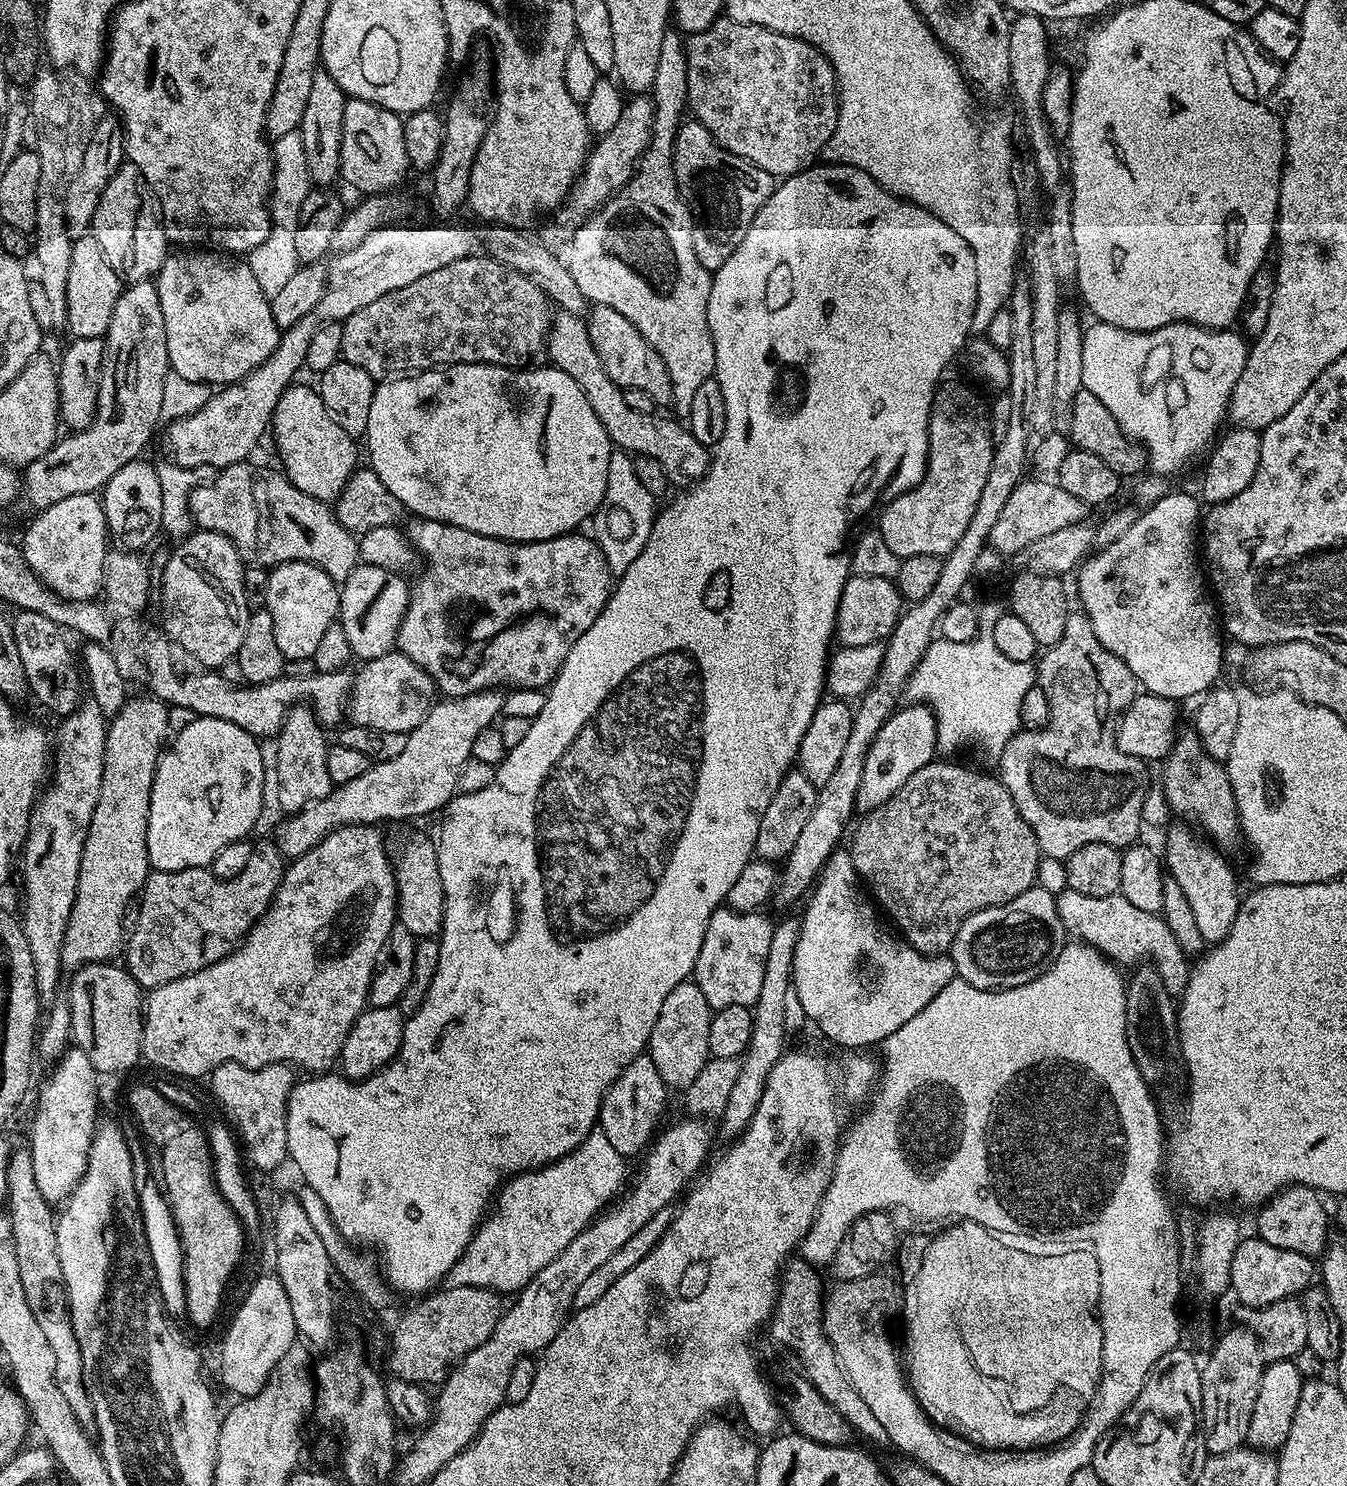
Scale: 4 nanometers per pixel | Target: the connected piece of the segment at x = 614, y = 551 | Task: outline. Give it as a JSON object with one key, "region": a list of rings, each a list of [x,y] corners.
{"region":[[[623,450],[613,451],[610,470],[606,474],[606,494],[596,507],[594,517],[594,539],[602,550],[613,577],[623,576],[634,558],[638,558],[638,554],[642,554],[642,550],[647,546],[658,511],[656,499],[649,488],[642,486],[636,473],[636,460]]]}

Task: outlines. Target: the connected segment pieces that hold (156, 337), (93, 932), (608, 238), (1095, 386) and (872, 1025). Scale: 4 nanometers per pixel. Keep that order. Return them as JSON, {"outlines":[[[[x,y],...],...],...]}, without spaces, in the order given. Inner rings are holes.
{"outlines":[[[[151,279],[129,283],[123,289],[106,333],[106,356],[110,368],[112,364],[112,385],[102,410],[87,426],[57,439],[49,452],[23,469],[22,500],[33,508],[33,513],[39,514],[74,494],[99,493],[126,462],[141,459],[140,451],[162,424],[162,389],[170,369],[166,322]]],[[[151,694],[133,695],[122,710],[107,725],[108,737],[104,747],[102,790],[98,794],[98,806],[94,806],[94,818],[90,818],[90,830],[86,834],[86,846],[82,850],[82,866],[78,874],[78,890],[74,894],[74,906],[70,910],[70,922],[66,926],[64,941],[60,947],[60,967],[75,970],[84,964],[102,964],[121,955],[126,940],[124,915],[128,903],[137,899],[148,880],[150,865],[146,850],[146,826],[150,818],[150,794],[156,773],[156,763],[162,755],[162,745],[169,739],[169,705]]],[[[665,31],[662,38],[662,51],[658,54],[658,74],[654,74],[654,82],[650,89],[650,99],[652,101],[652,138],[648,141],[648,148],[640,157],[638,171],[628,181],[628,185],[621,188],[619,192],[613,192],[612,197],[604,203],[603,206],[597,208],[581,228],[577,228],[575,235],[572,236],[570,247],[572,247],[572,260],[567,261],[569,270],[574,274],[574,282],[578,282],[578,290],[582,290],[584,297],[592,304],[605,304],[614,310],[618,310],[618,314],[622,314],[622,318],[630,318],[630,322],[634,322],[634,326],[638,326],[638,330],[642,334],[642,338],[646,338],[646,342],[650,342],[650,346],[654,346],[654,350],[658,350],[658,354],[666,362],[666,370],[670,370],[670,380],[672,382],[672,404],[676,408],[675,415],[680,418],[687,418],[690,414],[690,402],[694,402],[694,394],[698,394],[698,386],[702,386],[702,382],[713,379],[716,370],[716,355],[714,354],[714,342],[712,341],[712,331],[708,325],[708,303],[710,302],[710,290],[712,289],[713,273],[708,272],[702,266],[702,262],[698,262],[698,254],[694,254],[694,221],[692,211],[688,209],[680,195],[680,187],[676,185],[674,178],[674,170],[672,169],[672,141],[676,139],[676,131],[680,128],[682,117],[680,115],[686,112],[688,108],[688,87],[686,86],[686,54],[684,46],[686,40],[679,31]]],[[[1092,322],[1085,327],[1082,338],[1082,382],[1084,388],[1114,414],[1128,439],[1144,447],[1148,453],[1148,468],[1168,478],[1191,456],[1203,453],[1213,443],[1216,427],[1220,419],[1225,419],[1242,366],[1246,366],[1249,347],[1249,341],[1236,330],[1209,330],[1197,324],[1182,323],[1167,324],[1149,332],[1131,332],[1122,330],[1114,322]]],[[[837,850],[830,854],[830,858],[824,863],[807,900],[808,905],[805,906],[804,916],[802,915],[802,919],[800,920],[798,946],[794,950],[792,987],[796,989],[798,999],[802,1001],[802,1010],[806,1010],[809,1021],[813,1025],[816,1023],[817,1030],[826,1039],[833,1040],[834,1043],[841,1044],[844,1048],[852,1048],[848,1050],[868,1050],[871,1044],[876,1044],[876,1046],[883,1045],[884,1040],[890,1038],[890,1034],[894,1034],[894,1030],[898,1030],[898,1026],[906,1026],[906,1022],[910,1022],[910,1018],[914,1018],[914,1014],[918,1014],[918,1010],[926,1007],[951,980],[957,979],[956,966],[952,962],[951,955],[925,956],[924,953],[914,950],[914,946],[897,935],[895,931],[892,931],[893,933],[887,932],[880,925],[881,913],[878,911],[877,905],[869,899],[865,889],[862,887],[860,875],[856,873],[856,867],[852,861],[851,851],[844,850],[843,852],[843,850]]]]}

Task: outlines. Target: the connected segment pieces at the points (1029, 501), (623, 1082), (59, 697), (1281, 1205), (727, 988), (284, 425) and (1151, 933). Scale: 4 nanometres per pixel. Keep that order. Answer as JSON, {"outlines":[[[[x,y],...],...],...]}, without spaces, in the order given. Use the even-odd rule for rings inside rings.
{"outlines":[[[[1025,478],[1010,494],[987,541],[1001,557],[1008,558],[1015,552],[1027,553],[1032,544],[1038,542],[1038,538],[1046,538],[1046,534],[1054,534],[1067,525],[1083,523],[1087,519],[1086,514],[1090,512],[1087,504],[1080,498],[1075,498],[1074,494],[1067,493],[1060,484],[1048,480]]],[[[646,1054],[634,1058],[634,1062],[622,1070],[604,1096],[598,1121],[599,1131],[606,1134],[606,1139],[613,1144],[614,1150],[618,1150],[618,1154],[625,1158],[639,1157],[657,1135],[656,1127],[664,1116],[664,1099],[668,1095],[670,1089],[662,1082],[662,1074],[658,1074],[658,1066],[654,1066],[652,1059]]],[[[17,611],[11,617],[12,629],[15,641],[18,642],[18,654],[22,658],[22,666],[26,666],[26,678],[28,679],[28,690],[31,699],[36,699],[44,708],[49,708],[56,718],[69,716],[74,709],[80,707],[82,699],[82,676],[78,671],[78,660],[72,657],[68,644],[64,641],[65,633],[50,618],[44,617],[37,612]]],[[[1293,1184],[1290,1188],[1283,1188],[1278,1195],[1273,1196],[1271,1200],[1267,1200],[1259,1209],[1260,1212],[1256,1216],[1256,1232],[1255,1235],[1259,1239],[1270,1242],[1270,1246],[1278,1246],[1282,1250],[1294,1250],[1294,1254],[1302,1254],[1303,1256],[1311,1256],[1313,1258],[1323,1257],[1329,1243],[1328,1224],[1330,1228],[1330,1212],[1324,1209],[1321,1193],[1315,1188],[1307,1188],[1301,1184]]],[[[721,906],[706,926],[706,938],[702,950],[698,950],[698,962],[694,983],[702,990],[706,1002],[713,1008],[746,1006],[751,1008],[762,994],[762,974],[766,974],[766,956],[770,951],[773,921],[764,917],[763,911],[735,912]]],[[[293,382],[278,399],[273,412],[270,436],[276,439],[276,452],[280,455],[279,467],[298,490],[316,500],[334,502],[344,493],[344,487],[352,481],[352,473],[358,467],[357,441],[326,410],[319,391],[308,384]]],[[[1067,887],[1061,889],[1055,897],[1058,918],[1062,918],[1062,926],[1069,937],[1087,944],[1089,948],[1095,948],[1120,966],[1139,966],[1145,962],[1151,964],[1162,977],[1162,986],[1166,986],[1173,998],[1184,995],[1190,971],[1190,956],[1182,950],[1182,946],[1178,946],[1178,938],[1170,934],[1170,926],[1166,926],[1163,915],[1133,906],[1119,894],[1090,898],[1090,894],[1078,894],[1078,890]]]]}

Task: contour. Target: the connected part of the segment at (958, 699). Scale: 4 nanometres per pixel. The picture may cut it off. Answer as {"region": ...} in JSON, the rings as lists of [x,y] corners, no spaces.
{"region":[[[980,634],[975,638],[966,642],[950,642],[943,638],[933,639],[932,644],[926,650],[926,654],[918,662],[918,666],[912,671],[906,683],[906,692],[912,695],[911,699],[916,702],[923,702],[931,708],[932,713],[936,716],[936,742],[941,749],[956,748],[960,743],[968,744],[973,740],[986,755],[992,759],[992,762],[999,761],[1000,752],[1006,746],[1006,742],[1010,742],[1010,738],[1021,731],[1020,727],[1020,711],[1022,710],[1022,698],[1026,694],[1026,690],[1037,687],[1038,672],[1032,664],[1026,662],[1014,662],[1010,658],[1006,658],[1006,654],[1002,654],[1002,650],[998,650],[998,646],[994,646],[991,635]]]}

